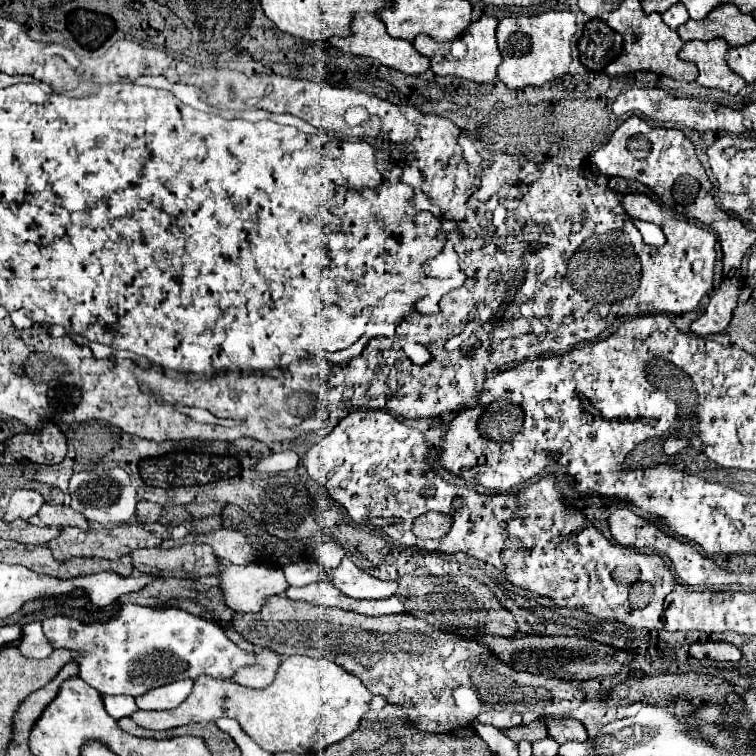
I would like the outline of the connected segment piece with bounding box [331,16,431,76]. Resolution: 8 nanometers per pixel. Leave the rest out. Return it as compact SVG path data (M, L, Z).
M357 16L357 20L353 20L353 34L347 36L347 38L331 38L331 44L343 52L349 52L349 54L357 54L357 56L367 56L367 58L373 58L377 60L379 64L383 66L389 66L393 70L399 70L403 74L413 74L413 76L419 76L423 72L427 72L431 68L429 64L429 58L421 56L413 44L405 42L405 40L397 40L397 38L391 38L387 32L385 32L385 24L381 18L377 16Z

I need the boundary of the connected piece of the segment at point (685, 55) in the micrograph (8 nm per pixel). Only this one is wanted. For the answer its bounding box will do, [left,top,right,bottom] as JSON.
[679,40,745,94]

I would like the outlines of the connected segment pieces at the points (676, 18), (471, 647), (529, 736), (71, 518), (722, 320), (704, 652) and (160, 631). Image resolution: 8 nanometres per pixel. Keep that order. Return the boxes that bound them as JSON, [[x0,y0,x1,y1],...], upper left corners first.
[[661,2,689,30],[233,596,583,732],[503,718,547,742],[37,504,89,530],[691,300,737,336],[689,642,741,662],[41,604,255,698]]

